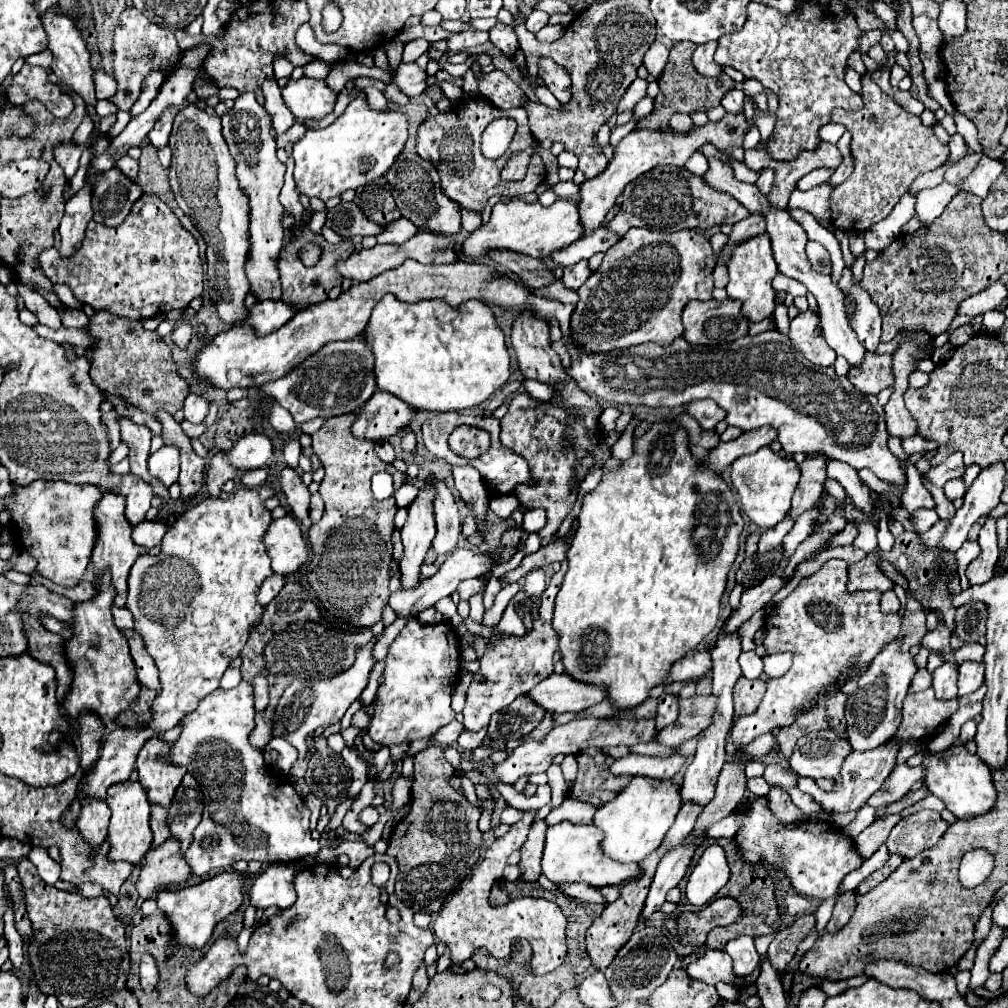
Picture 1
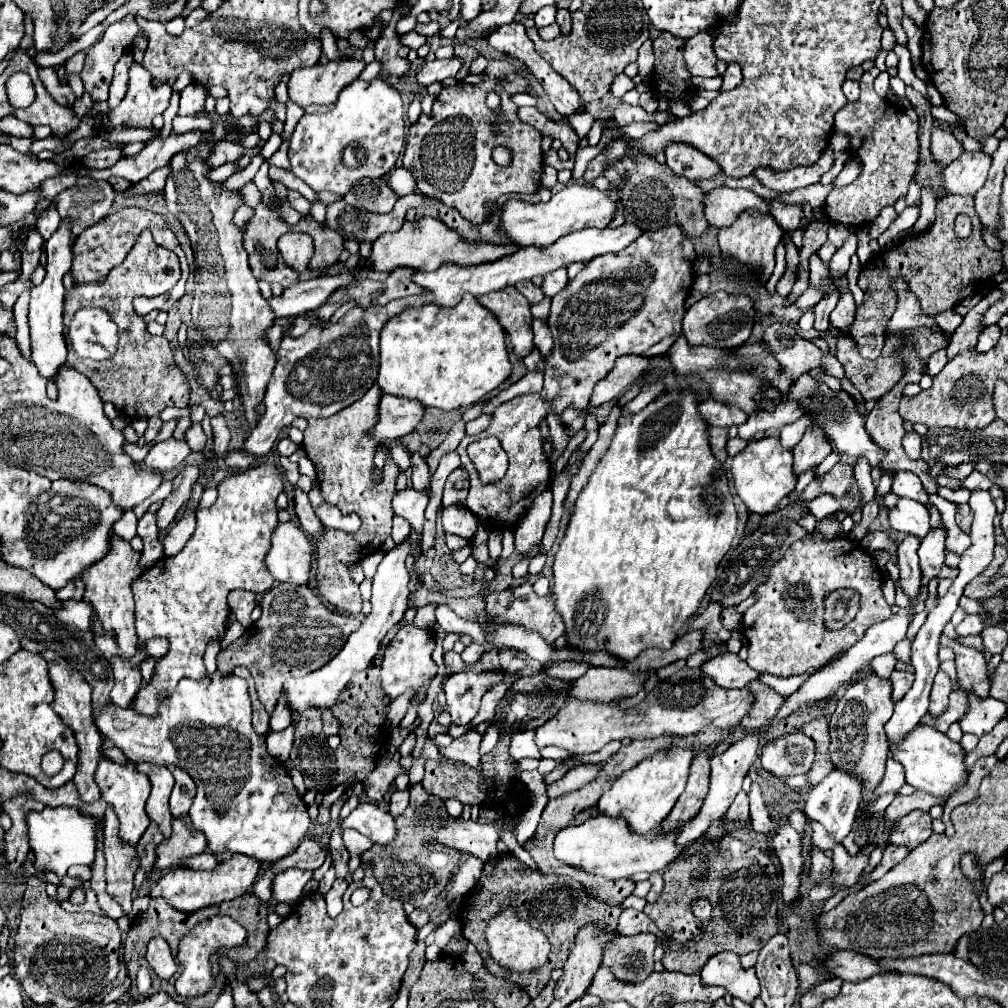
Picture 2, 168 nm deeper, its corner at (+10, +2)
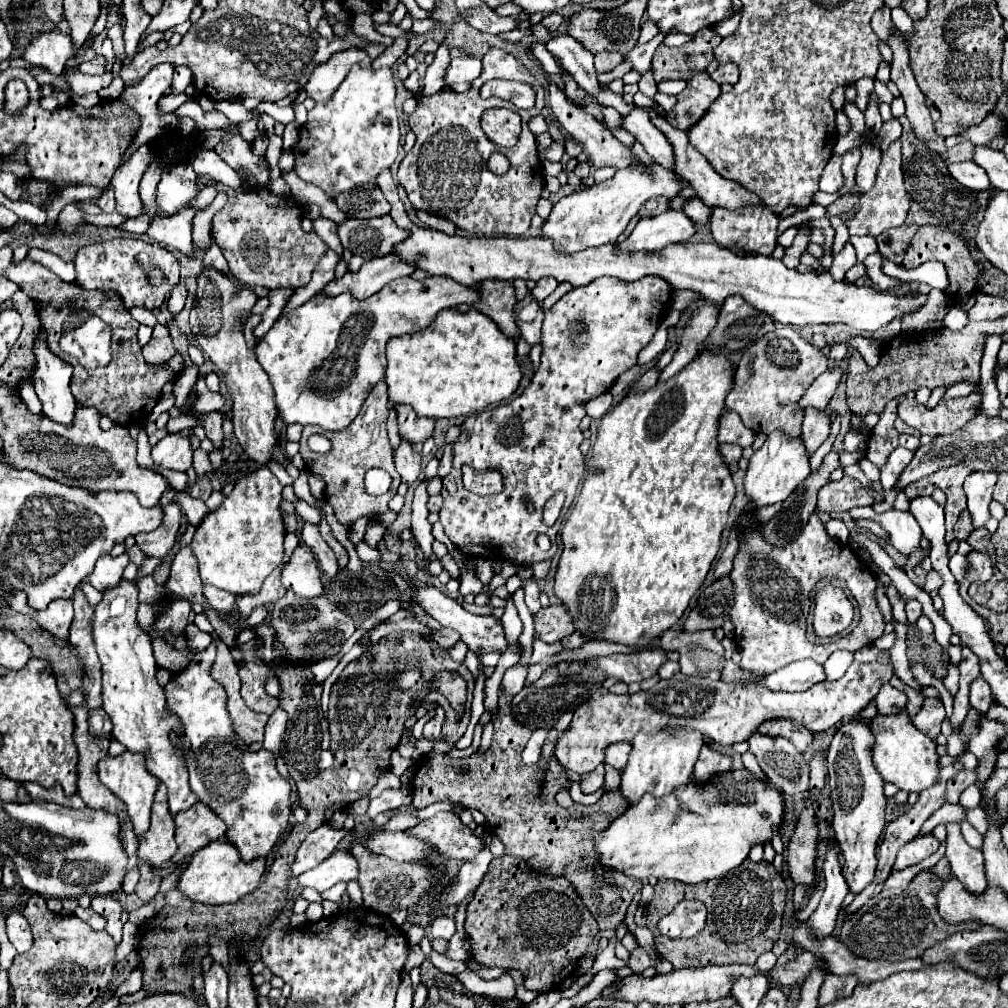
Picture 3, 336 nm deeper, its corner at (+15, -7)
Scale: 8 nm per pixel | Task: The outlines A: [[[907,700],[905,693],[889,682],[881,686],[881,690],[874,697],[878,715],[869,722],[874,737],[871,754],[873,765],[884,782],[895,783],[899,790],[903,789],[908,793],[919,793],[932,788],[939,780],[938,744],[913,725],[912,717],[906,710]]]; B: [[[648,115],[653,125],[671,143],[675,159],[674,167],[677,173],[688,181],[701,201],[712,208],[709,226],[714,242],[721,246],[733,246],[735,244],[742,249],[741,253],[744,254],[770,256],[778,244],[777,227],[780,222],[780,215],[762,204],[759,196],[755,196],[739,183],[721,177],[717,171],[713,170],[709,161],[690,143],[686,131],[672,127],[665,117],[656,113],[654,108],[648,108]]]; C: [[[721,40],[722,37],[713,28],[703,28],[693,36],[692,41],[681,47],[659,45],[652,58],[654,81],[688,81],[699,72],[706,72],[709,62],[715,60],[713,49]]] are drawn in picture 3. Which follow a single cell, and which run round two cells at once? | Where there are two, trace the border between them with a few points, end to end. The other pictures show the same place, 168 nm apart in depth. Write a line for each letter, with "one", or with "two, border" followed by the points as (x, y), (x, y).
A: two, border (905, 710), (891, 713), (878, 714)
B: two, border (761, 204), (745, 205), (739, 209), (727, 209), (723, 206), (711, 207)
C: one

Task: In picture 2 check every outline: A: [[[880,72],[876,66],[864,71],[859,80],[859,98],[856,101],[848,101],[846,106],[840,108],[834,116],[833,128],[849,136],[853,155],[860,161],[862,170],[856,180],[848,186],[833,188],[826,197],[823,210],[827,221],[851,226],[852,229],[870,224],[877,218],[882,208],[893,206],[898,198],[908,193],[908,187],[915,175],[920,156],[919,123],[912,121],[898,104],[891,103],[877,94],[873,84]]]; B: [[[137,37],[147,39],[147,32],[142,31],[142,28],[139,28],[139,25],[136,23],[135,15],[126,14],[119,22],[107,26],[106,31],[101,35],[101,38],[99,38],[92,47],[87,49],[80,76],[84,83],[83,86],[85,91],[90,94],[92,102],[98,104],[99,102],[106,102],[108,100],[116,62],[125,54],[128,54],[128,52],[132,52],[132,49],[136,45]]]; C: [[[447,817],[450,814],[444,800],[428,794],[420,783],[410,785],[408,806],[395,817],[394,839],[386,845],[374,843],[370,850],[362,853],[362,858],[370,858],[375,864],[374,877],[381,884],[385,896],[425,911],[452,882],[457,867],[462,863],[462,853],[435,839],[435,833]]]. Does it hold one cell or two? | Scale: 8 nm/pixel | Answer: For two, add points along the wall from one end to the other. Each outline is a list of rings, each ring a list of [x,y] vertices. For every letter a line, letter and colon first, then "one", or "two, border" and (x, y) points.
A: one
B: one
C: one

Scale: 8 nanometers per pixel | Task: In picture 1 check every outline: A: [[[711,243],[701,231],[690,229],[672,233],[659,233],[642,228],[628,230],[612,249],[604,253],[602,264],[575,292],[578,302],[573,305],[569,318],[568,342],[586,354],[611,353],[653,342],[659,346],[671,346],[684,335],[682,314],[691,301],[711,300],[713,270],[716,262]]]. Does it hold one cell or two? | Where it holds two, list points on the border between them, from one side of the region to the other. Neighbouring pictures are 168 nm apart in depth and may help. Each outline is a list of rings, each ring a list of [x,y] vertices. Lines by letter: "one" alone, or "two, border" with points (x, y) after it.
A: one

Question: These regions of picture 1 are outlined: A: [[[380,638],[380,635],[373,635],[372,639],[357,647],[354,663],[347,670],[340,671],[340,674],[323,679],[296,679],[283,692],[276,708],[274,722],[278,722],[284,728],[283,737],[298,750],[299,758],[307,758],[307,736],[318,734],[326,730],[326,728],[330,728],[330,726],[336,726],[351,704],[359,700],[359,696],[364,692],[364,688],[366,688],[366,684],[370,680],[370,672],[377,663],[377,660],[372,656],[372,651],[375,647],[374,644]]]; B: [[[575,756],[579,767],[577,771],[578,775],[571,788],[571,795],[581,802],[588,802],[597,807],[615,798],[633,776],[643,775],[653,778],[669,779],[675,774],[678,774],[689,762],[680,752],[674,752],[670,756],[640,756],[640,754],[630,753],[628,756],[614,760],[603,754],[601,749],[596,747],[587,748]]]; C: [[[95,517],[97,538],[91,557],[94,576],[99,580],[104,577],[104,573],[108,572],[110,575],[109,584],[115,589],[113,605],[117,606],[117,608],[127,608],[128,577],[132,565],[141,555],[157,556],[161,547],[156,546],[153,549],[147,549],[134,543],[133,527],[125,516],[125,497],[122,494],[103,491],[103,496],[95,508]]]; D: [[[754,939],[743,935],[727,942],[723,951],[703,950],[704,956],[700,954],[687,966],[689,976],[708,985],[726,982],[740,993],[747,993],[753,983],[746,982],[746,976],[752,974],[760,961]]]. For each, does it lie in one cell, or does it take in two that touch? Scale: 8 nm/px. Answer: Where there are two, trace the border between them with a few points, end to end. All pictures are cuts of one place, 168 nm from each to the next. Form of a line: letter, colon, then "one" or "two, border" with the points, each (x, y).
A: one
B: two, border (615, 760), (610, 765), (610, 769), (615, 774), (631, 776)
C: one
D: two, border (722, 951), (725, 951), (731, 958), (733, 970), (745, 977)

